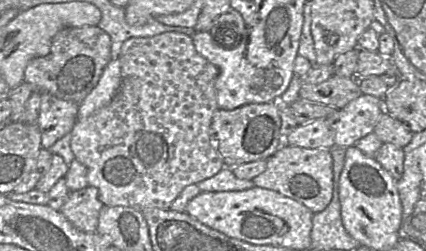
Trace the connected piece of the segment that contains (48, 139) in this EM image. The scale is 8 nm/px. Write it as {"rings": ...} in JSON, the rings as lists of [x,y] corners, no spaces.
{"rings":[[[39,92],[41,105],[36,125],[41,133],[41,146],[59,155],[67,165],[75,159],[70,147],[71,130],[77,121],[78,104]]]}

